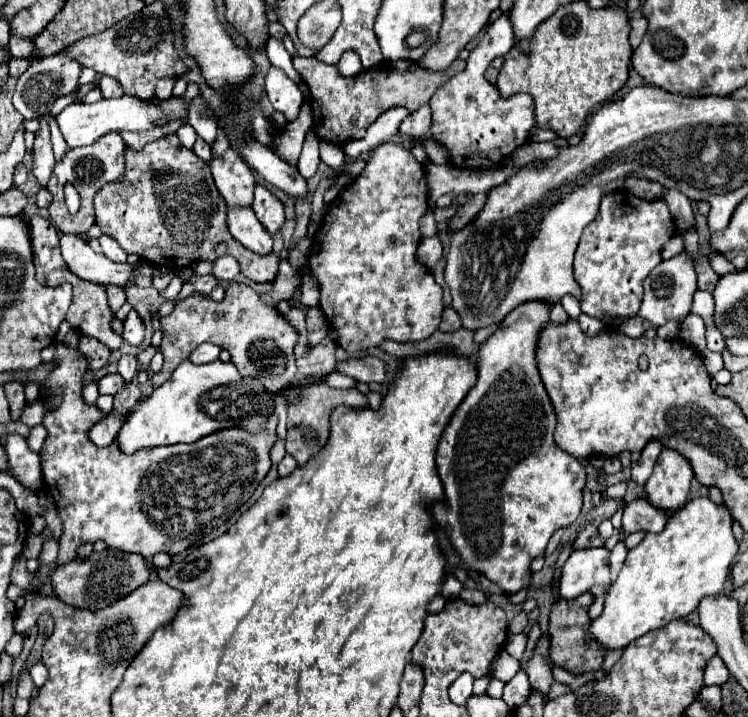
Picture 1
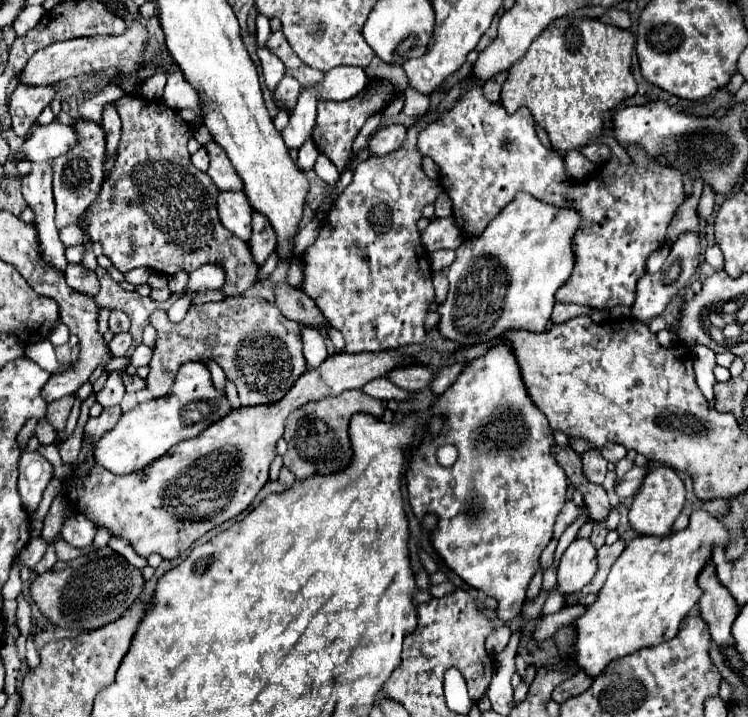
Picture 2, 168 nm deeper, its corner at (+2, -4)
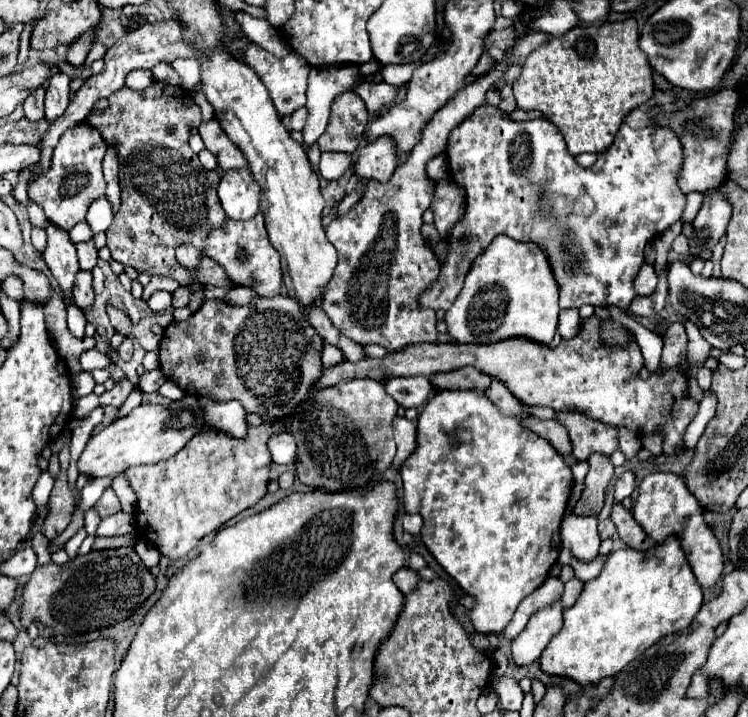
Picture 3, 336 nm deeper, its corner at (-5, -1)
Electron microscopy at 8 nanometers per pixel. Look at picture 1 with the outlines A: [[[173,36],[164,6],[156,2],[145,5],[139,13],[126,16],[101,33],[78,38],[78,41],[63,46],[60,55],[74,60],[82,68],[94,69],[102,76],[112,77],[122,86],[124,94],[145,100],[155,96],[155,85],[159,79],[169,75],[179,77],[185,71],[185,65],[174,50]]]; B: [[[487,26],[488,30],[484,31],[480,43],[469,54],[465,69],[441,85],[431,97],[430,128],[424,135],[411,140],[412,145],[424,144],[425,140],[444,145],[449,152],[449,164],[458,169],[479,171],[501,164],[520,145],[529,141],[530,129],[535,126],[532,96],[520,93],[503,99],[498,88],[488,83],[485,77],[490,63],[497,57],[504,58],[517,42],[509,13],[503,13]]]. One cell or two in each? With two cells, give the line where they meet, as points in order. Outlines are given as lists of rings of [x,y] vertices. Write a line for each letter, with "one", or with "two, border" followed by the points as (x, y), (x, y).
A: one
B: one

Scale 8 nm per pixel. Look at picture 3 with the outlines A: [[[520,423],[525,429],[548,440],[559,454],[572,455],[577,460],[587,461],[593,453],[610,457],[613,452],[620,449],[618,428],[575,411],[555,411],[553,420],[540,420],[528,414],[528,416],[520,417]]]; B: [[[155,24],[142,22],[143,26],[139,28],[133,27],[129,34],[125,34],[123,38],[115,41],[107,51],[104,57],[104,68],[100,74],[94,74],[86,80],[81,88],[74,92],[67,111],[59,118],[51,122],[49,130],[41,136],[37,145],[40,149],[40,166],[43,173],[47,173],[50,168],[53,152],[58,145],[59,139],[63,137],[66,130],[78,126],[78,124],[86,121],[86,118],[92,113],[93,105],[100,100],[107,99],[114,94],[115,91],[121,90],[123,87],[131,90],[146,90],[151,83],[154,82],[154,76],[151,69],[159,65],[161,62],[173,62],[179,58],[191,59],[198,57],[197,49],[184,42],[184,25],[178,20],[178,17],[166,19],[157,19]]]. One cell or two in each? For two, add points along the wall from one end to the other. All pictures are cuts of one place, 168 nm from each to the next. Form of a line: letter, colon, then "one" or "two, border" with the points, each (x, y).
A: two, border (555, 418), (567, 433), (571, 454)
B: two, border (150, 70), (147, 68), (133, 69), (125, 77), (124, 86)

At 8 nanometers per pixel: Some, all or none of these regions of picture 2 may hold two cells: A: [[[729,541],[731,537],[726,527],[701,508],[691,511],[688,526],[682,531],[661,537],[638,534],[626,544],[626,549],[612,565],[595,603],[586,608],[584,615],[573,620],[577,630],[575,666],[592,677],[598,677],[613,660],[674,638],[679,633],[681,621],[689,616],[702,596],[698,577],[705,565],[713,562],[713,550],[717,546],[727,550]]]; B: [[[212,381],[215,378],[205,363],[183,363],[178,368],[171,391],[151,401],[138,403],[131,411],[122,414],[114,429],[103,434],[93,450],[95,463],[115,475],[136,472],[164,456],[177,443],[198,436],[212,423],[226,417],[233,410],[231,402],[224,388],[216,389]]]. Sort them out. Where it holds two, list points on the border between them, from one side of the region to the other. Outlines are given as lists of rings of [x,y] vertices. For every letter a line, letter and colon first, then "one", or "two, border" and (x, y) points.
A: one
B: one

